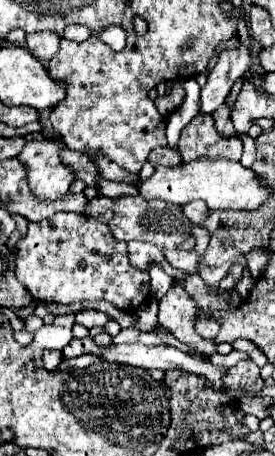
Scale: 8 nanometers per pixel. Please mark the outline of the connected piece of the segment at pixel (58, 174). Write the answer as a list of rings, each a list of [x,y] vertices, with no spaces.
[[[59,138],[31,140],[17,156],[27,166],[29,186],[39,200],[59,200],[75,182],[75,170],[61,162]]]

